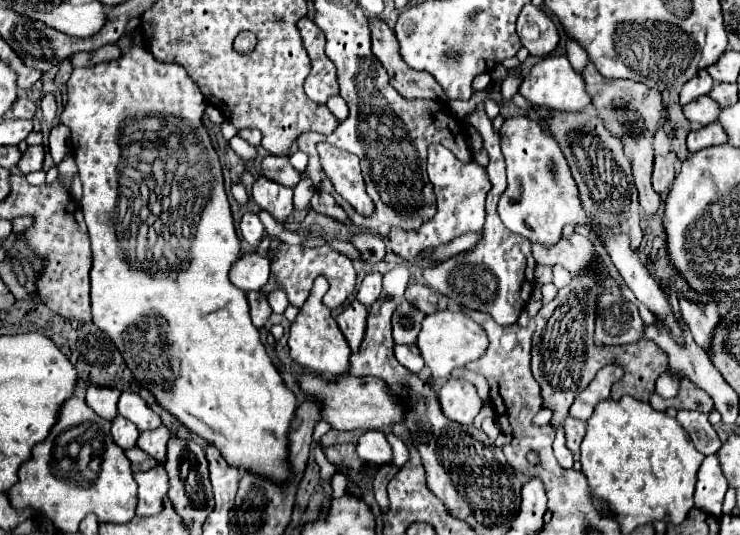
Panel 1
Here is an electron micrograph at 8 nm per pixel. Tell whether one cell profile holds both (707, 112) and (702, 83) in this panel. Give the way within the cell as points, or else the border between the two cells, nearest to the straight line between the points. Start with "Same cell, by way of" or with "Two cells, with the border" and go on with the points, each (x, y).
Two cells, with the border (682, 106), (688, 105), (689, 103), (691, 103), (691, 101), (694, 101), (695, 99), (702, 97), (703, 95), (709, 94)

